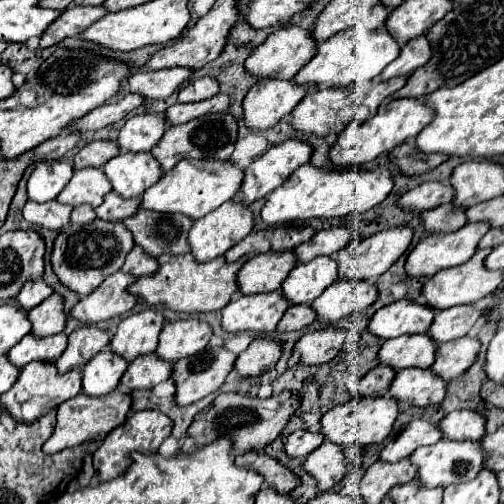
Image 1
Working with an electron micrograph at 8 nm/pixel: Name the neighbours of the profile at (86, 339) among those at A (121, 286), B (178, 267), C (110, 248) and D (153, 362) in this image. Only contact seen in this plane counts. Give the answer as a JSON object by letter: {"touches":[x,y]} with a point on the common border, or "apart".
{"A":{"touches":[90,324]},"B":"apart","C":"apart","D":"apart"}

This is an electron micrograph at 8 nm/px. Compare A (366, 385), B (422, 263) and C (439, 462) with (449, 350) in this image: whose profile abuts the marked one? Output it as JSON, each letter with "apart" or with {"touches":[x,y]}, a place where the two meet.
{"A":"apart","B":"apart","C":"apart"}

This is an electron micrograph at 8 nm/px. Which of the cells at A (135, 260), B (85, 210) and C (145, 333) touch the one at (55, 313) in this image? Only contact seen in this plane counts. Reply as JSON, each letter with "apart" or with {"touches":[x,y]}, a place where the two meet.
{"A":"apart","B":"apart","C":"apart"}

